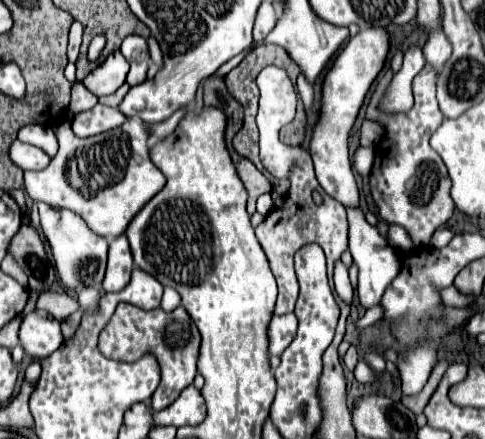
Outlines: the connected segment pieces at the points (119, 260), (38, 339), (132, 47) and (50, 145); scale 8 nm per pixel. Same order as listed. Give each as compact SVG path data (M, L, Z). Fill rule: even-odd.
M121 234L109 242L109 264L103 280L103 290L105 292L123 290L131 280L131 270L133 270L133 256L129 250L127 236Z
M33 310L21 322L19 340L27 356L41 360L51 356L63 344L63 334L59 322L49 312Z
M127 36L121 44L121 54L129 58L131 70L127 74L127 82L131 86L147 80L147 66L149 66L149 48L147 40L139 36Z
M29 124L29 126L21 128L17 138L23 142L29 142L29 144L35 144L37 148L41 148L51 158L57 154L58 141L53 129L48 125Z

